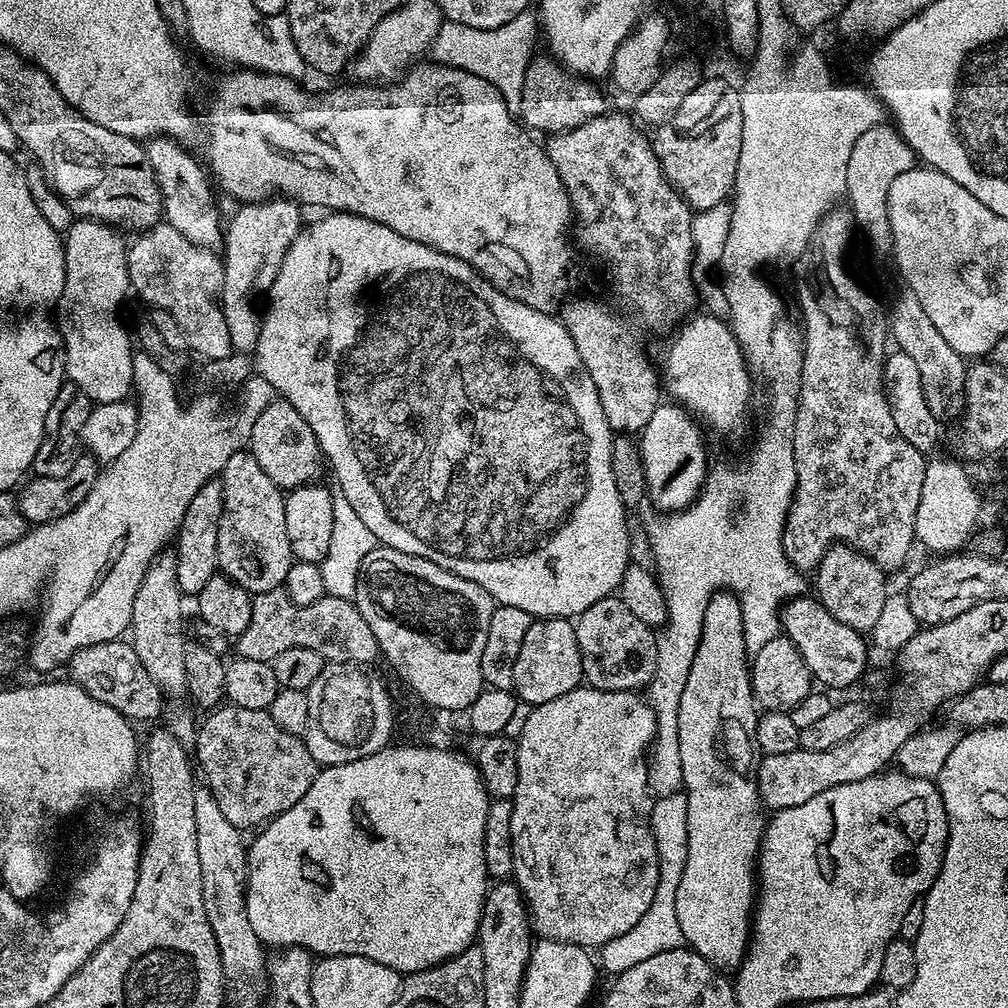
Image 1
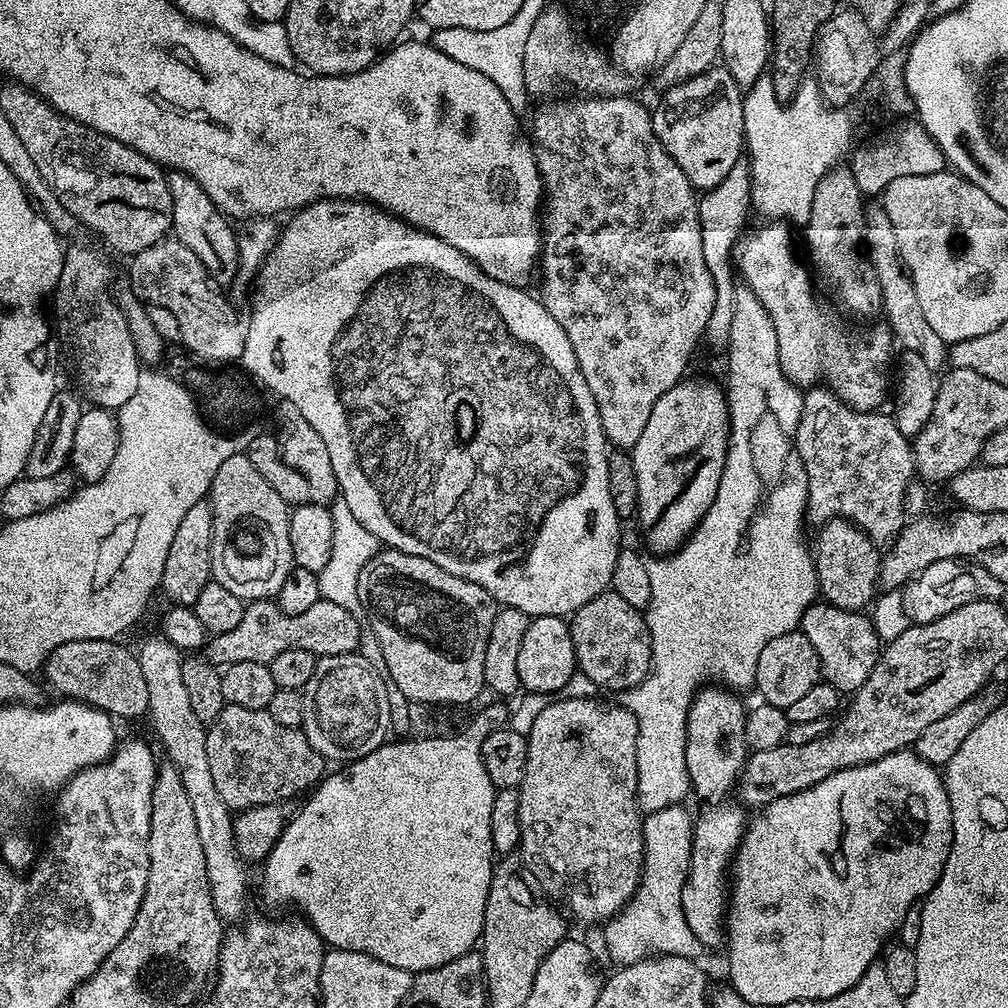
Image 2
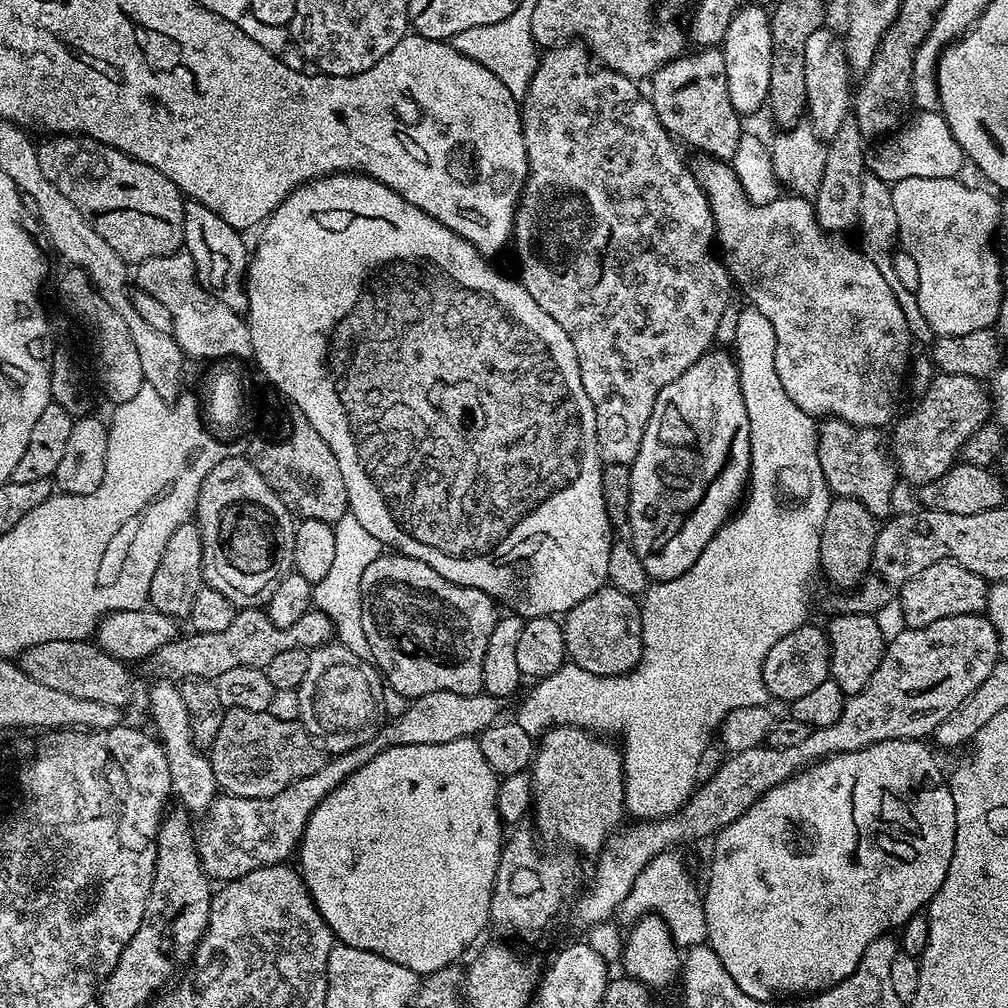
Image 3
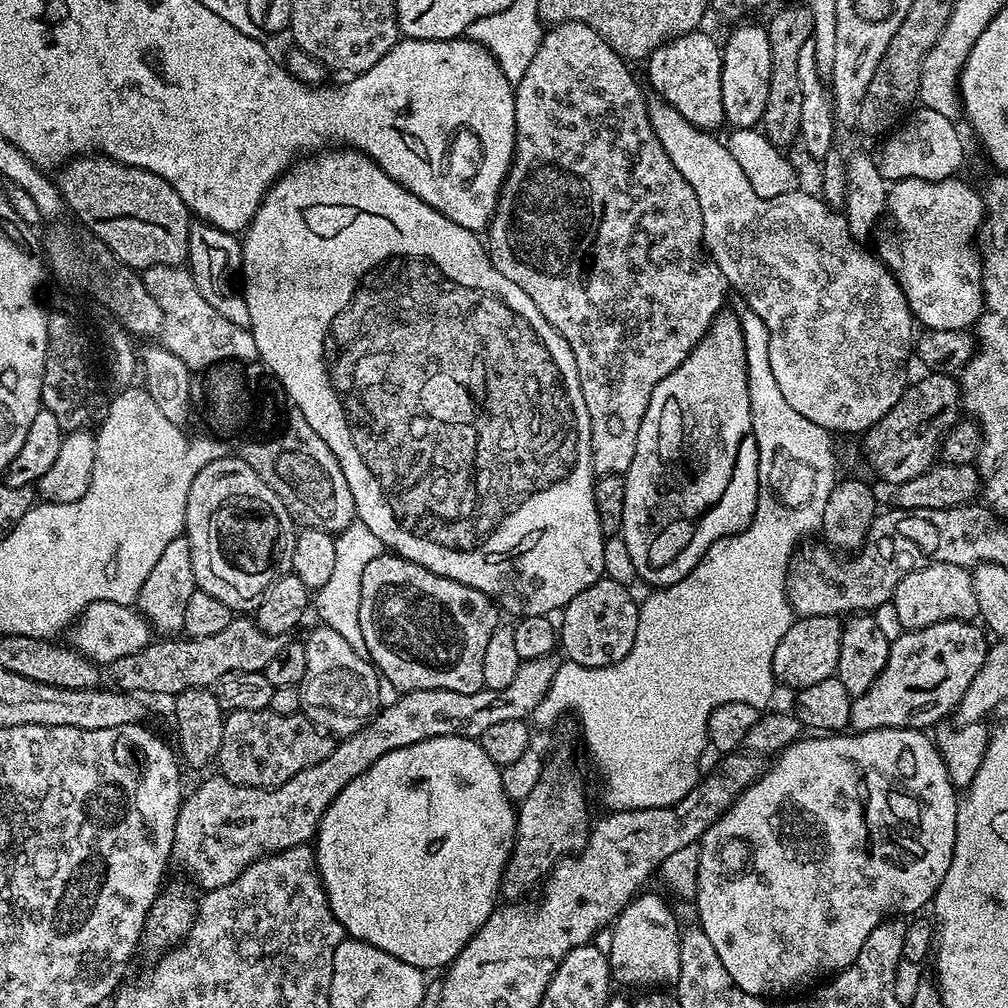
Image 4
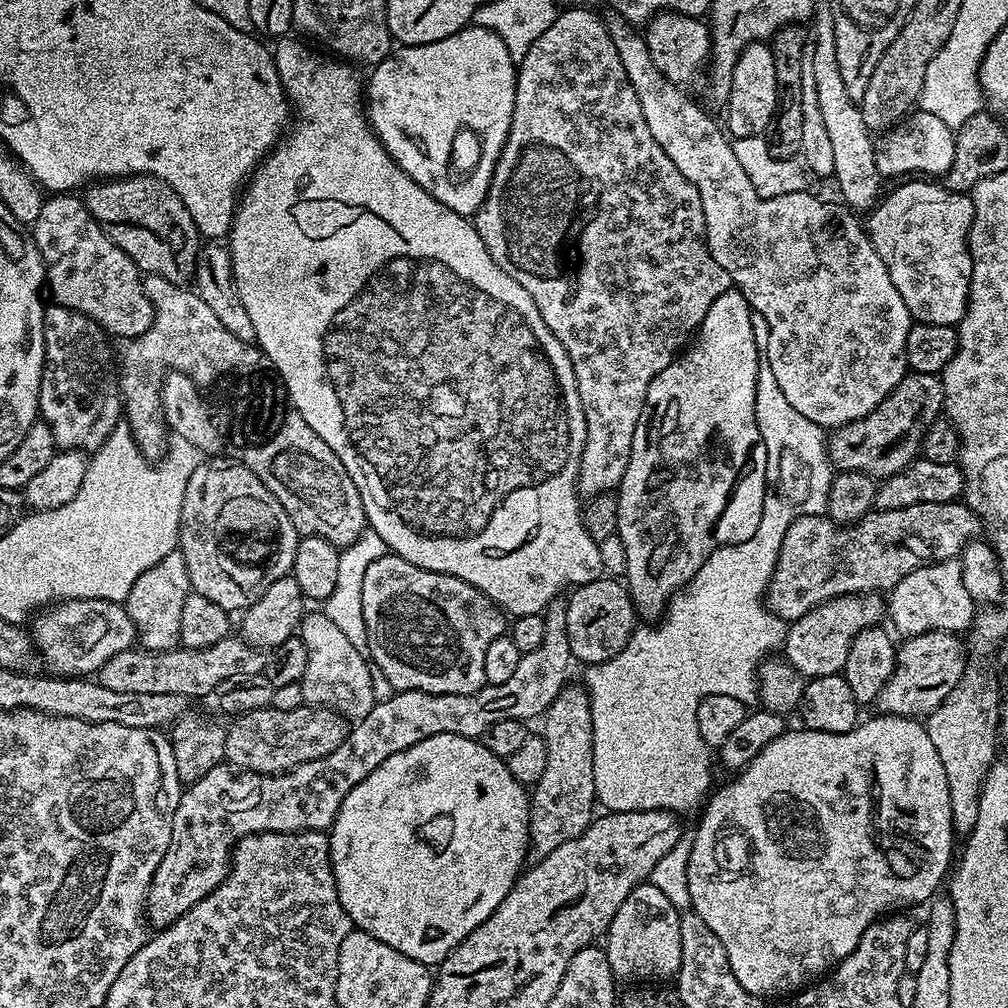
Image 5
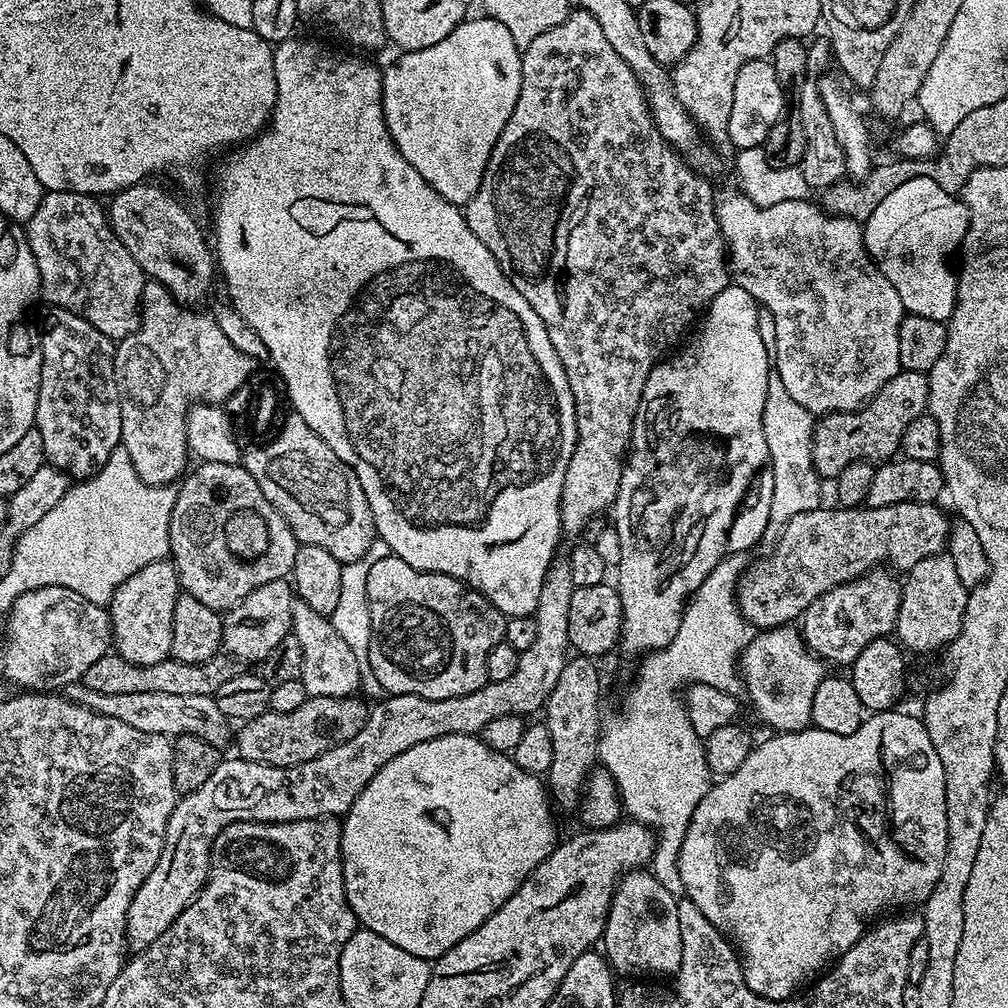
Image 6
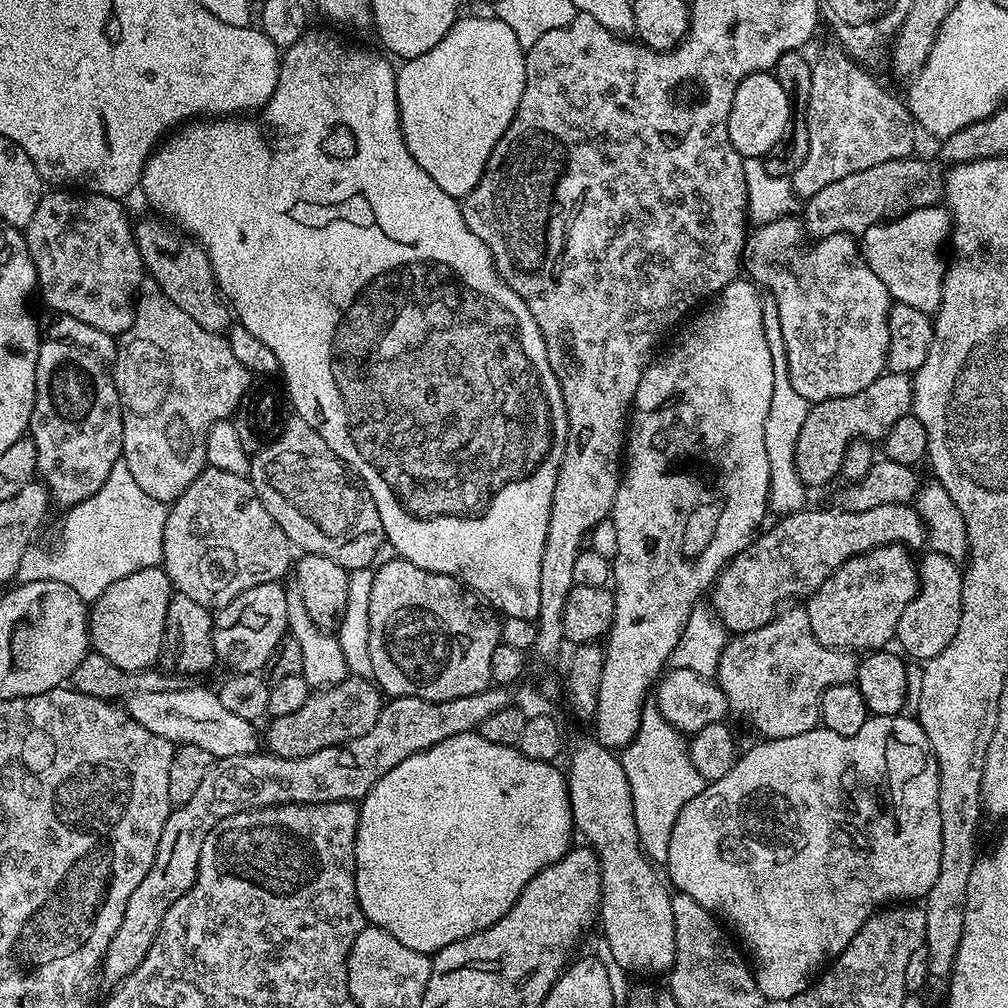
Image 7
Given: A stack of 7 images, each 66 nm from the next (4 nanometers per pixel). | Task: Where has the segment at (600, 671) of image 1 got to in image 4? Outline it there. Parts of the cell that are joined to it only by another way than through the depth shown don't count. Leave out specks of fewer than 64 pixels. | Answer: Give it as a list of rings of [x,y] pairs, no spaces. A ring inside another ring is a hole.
[[[601,578],[594,586],[586,586],[582,594],[570,598],[562,610],[564,617],[558,620],[558,644],[562,652],[564,648],[563,655],[567,659],[578,662],[578,666],[597,668],[622,662],[622,658],[630,654],[630,646],[634,646],[638,634],[640,606],[637,597],[632,597],[628,591],[625,585]]]

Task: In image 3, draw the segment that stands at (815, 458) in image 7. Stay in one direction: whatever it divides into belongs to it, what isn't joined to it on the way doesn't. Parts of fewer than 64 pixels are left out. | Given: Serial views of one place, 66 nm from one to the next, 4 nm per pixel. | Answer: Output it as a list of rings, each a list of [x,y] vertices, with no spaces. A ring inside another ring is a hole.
[[[945,372],[936,374],[928,388],[919,397],[921,400],[904,417],[901,415],[895,421],[891,429],[893,432],[892,440],[890,436],[890,455],[903,479],[905,476],[913,486],[934,482],[934,478],[942,478],[942,474],[946,474],[952,469],[952,465],[957,463],[960,450],[970,438],[970,434],[974,434],[974,430],[989,423],[993,415],[989,389],[985,385],[983,388],[980,384],[983,383],[974,376],[946,374]]]

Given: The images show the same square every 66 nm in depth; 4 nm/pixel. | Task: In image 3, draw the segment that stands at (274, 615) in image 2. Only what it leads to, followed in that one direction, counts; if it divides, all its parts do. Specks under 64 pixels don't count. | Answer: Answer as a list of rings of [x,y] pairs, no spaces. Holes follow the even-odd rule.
[[[258,607],[239,609],[234,622],[230,622],[226,630],[218,630],[215,634],[192,632],[187,635],[171,640],[151,656],[150,665],[152,664],[154,671],[160,672],[156,674],[176,682],[191,679],[215,681],[216,677],[226,674],[226,670],[235,670],[237,666],[264,668],[281,650],[311,650],[327,644],[333,639],[334,629],[332,619],[315,610],[302,614],[302,618],[294,622],[294,626],[274,626],[267,611]]]

